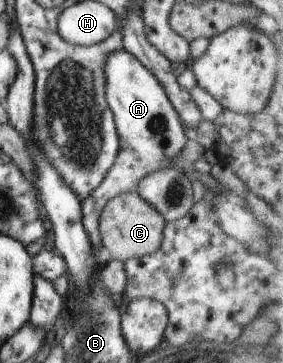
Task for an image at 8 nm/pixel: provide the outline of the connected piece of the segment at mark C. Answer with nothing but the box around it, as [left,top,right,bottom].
[99,192,167,263]

